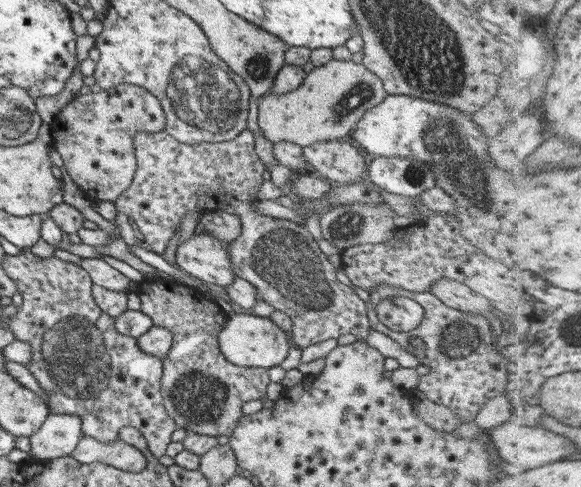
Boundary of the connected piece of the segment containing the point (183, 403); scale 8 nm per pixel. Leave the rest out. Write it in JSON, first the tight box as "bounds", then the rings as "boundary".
{"bounds":[135,277,269,436],"boundary":[[[144,277],[137,283],[135,291],[141,305],[139,310],[152,320],[152,326],[165,328],[172,335],[172,343],[167,354],[160,359],[162,373],[160,378],[160,396],[162,406],[179,428],[185,428],[187,434],[205,436],[229,436],[242,415],[241,408],[245,402],[258,400],[265,394],[265,386],[269,384],[266,368],[248,368],[231,364],[218,347],[217,336],[225,327],[225,312],[215,301],[205,298],[193,287],[177,284],[159,278]]]}

